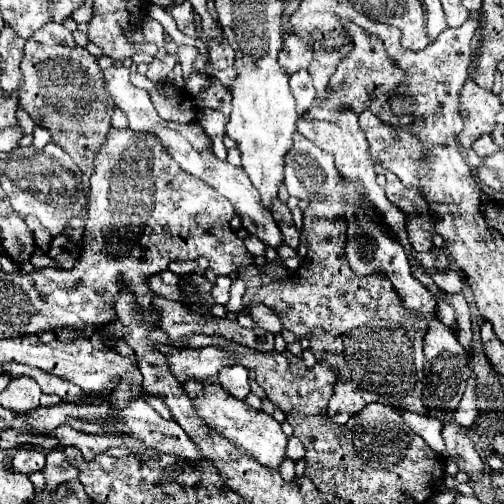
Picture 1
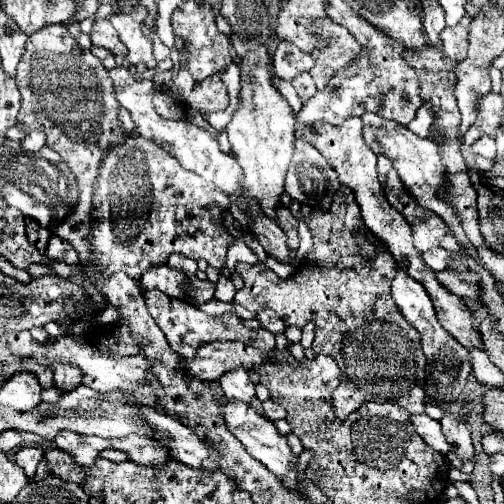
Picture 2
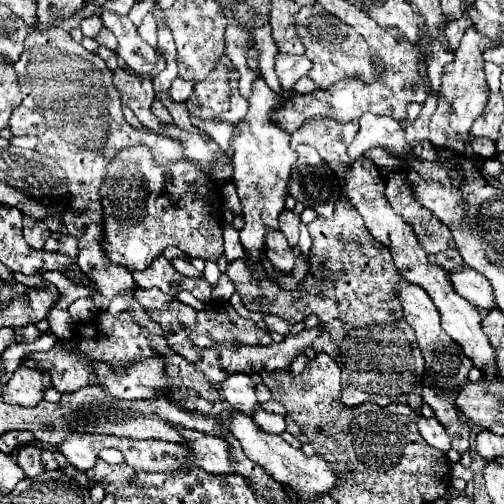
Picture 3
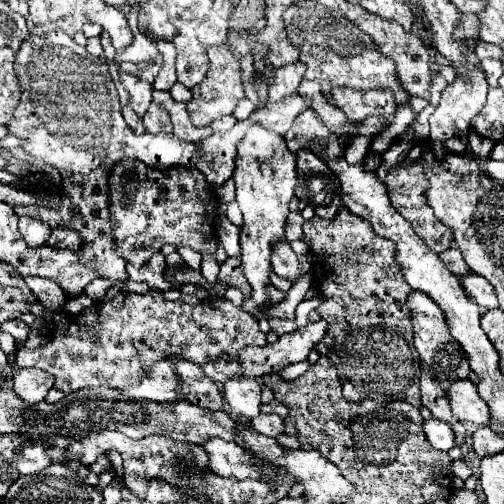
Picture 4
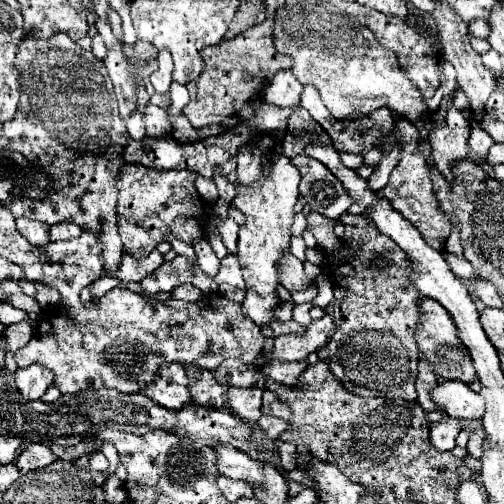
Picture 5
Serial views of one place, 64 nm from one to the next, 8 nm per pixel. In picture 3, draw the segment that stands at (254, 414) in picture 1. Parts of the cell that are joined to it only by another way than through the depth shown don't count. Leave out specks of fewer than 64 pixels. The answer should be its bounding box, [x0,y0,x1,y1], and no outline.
[228,410,336,500]

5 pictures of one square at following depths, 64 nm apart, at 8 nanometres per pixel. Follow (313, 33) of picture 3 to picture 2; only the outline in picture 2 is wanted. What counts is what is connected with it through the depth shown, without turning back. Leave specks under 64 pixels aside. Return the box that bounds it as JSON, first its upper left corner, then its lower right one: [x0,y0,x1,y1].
[309,18,360,90]

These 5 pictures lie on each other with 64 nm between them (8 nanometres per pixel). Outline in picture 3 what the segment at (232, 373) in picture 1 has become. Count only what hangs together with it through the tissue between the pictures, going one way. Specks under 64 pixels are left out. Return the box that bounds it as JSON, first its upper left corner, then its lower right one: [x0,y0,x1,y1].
[219,373,258,414]

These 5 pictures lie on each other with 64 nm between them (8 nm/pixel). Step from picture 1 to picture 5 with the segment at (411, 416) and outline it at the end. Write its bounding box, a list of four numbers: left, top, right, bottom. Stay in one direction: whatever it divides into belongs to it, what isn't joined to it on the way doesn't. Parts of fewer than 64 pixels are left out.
[428,418,462,450]

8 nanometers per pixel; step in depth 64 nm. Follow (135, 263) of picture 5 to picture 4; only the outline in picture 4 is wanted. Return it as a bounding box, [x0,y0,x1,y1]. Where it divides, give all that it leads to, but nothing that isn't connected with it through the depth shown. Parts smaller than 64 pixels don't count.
[126,252,182,292]

